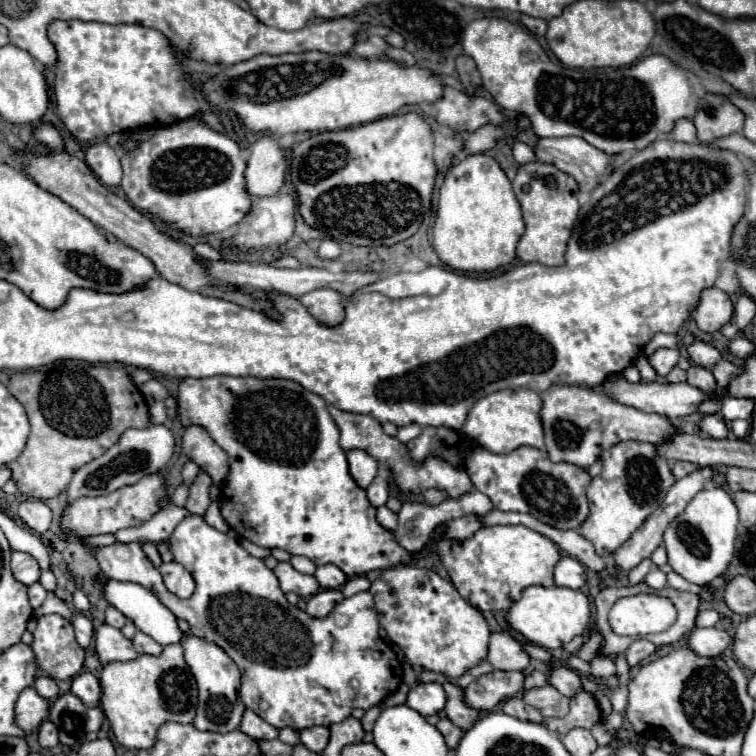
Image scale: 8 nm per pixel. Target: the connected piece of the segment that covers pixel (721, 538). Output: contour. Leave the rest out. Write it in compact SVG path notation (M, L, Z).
M710 486L700 490L686 506L686 510L676 516L666 534L664 546L668 552L668 564L684 576L688 582L706 584L720 576L734 554L734 540L736 540L736 524L738 524L738 508L730 494L722 488Z

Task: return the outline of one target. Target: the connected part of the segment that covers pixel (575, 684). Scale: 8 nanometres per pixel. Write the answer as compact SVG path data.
M554 664L554 666L550 668L548 682L550 682L558 692L562 692L564 696L572 696L572 694L582 686L578 674L576 674L570 666L564 666L564 664Z

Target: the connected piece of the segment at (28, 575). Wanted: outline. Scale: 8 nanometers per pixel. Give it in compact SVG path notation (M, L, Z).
M12 552L12 574L18 582L22 582L24 586L30 586L38 582L38 576L42 574L42 570L30 554Z

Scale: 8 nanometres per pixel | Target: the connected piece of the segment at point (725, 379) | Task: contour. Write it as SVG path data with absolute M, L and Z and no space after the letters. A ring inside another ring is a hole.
M722 360L722 362L716 364L716 368L714 368L714 378L716 378L716 382L724 388L730 380L734 380L734 376L738 376L738 372L742 372L742 366L736 366L734 362Z

